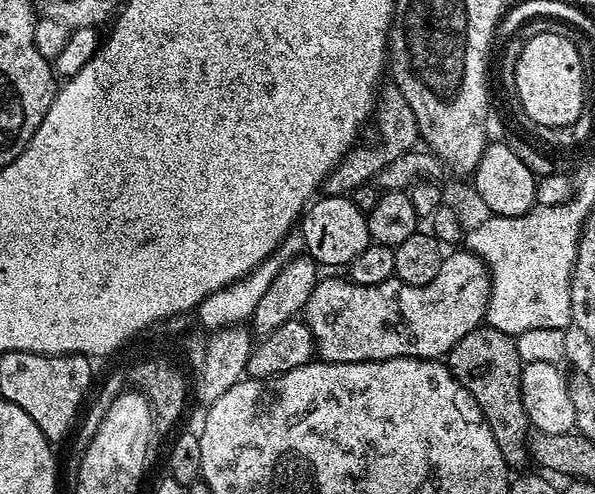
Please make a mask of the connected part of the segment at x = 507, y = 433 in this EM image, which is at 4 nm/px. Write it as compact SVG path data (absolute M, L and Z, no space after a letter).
M480 325L457 341L455 348L445 356L445 362L451 368L455 380L469 389L477 401L508 468L515 469L529 463L529 436L533 428L523 404L521 377L524 362L519 359L516 340L491 326Z

